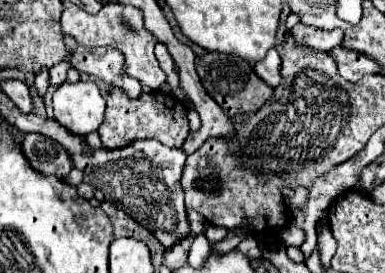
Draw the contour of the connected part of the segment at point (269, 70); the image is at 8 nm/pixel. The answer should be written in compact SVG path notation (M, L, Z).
M275 48L271 52L267 52L267 58L263 58L261 62L255 62L255 74L259 74L271 86L281 84L281 80L283 80L281 78L281 58Z

